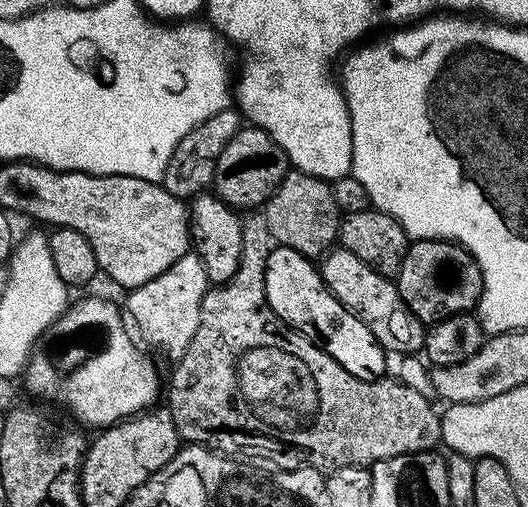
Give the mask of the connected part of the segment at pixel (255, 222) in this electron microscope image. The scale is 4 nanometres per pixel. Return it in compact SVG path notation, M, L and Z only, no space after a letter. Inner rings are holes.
M250 214L243 219L242 237L244 238L244 246L240 250L240 266L236 266L236 274L232 274L232 278L228 278L228 282L223 284L215 284L206 293L202 300L202 309L200 310L200 326L196 326L196 334L190 339L190 344L186 351L177 357L178 365L174 368L174 373L170 376L170 401L168 407L170 412L176 414L190 414L194 410L198 410L198 414L204 414L202 410L220 410L220 404L230 404L230 420L222 422L222 424L232 424L232 434L236 434L236 406L232 406L232 378L230 378L230 362L232 362L232 376L234 376L234 404L236 398L240 400L242 408L254 418L254 422L258 420L262 426L263 441L275 440L278 444L283 444L286 448L295 448L300 455L303 456L305 463L309 467L319 470L333 470L335 468L343 468L344 466L373 466L376 462L387 460L388 458L396 458L400 454L408 454L409 452L428 452L439 447L442 439L442 421L439 413L434 413L434 408L430 405L431 401L424 394L416 394L416 390L412 390L408 385L402 383L397 378L383 378L381 380L361 380L352 374L348 374L348 370L344 370L344 366L340 366L323 348L318 347L308 339L302 336L295 328L289 328L279 316L274 313L272 306L268 306L268 298L266 297L266 287L264 286L264 270L266 269L266 259L268 254L272 254L275 248L274 239L268 230L268 222L265 215Z

